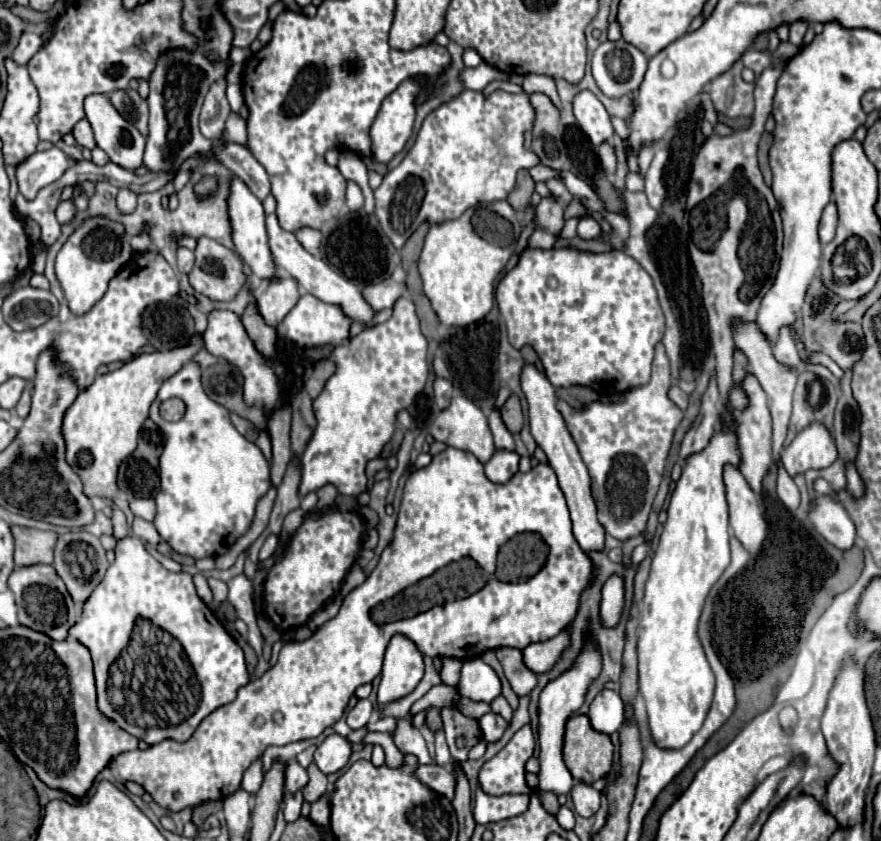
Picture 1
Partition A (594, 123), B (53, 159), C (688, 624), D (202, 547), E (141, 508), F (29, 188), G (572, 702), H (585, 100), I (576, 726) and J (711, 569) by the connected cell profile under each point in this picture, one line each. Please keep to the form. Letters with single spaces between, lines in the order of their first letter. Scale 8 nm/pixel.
A H
B F
C J
D
E
G
I

